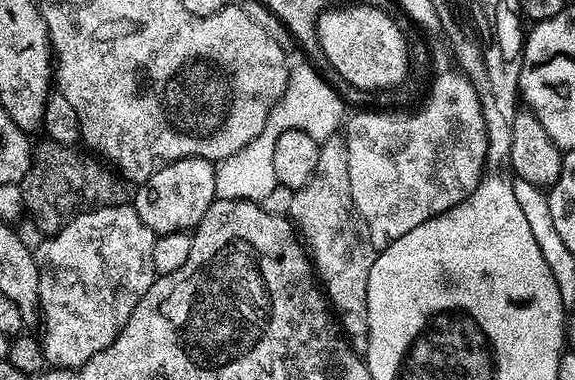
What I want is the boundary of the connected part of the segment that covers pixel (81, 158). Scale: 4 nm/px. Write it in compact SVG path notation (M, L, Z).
M42 140L39 146L37 143L33 147L30 167L20 185L22 205L29 221L35 222L46 236L55 234L76 220L76 216L87 214L89 210L125 206L132 198L131 191L126 191L127 183L93 153L78 146L65 146L49 140Z

